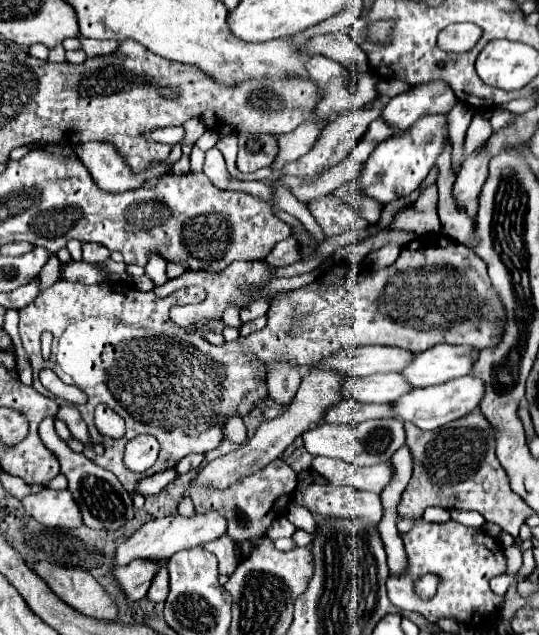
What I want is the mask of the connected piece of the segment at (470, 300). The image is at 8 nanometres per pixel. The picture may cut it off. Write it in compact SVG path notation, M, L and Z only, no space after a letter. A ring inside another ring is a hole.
M428 233L428 235L416 237L414 241L410 241L408 245L402 247L398 259L396 259L390 267L378 269L376 273L370 273L370 275L362 275L358 269L352 269L352 267L348 267L348 265L336 265L332 271L326 271L326 273L324 273L320 279L316 279L314 283L310 283L310 285L306 285L306 287L300 287L300 289L294 289L294 291L288 291L288 293L282 293L278 299L274 299L274 301L272 301L272 307L270 307L270 313L268 313L268 325L266 325L262 331L256 331L256 333L252 333L252 335L248 335L248 337L238 337L236 341L224 343L222 347L210 345L202 335L198 335L198 333L194 333L194 331L184 331L184 329L180 329L180 327L178 327L176 323L172 323L170 317L168 317L168 311L170 311L172 305L200 303L200 301L204 301L204 299L206 299L206 291L204 291L202 287L184 287L184 289L178 289L176 293L172 293L172 295L160 299L160 297L156 297L152 291L142 293L142 291L134 289L132 285L130 285L130 287L128 287L128 285L118 285L118 283L82 285L82 283L70 283L70 281L66 281L66 279L60 279L60 281L54 283L50 289L40 291L40 295L34 299L34 303L22 307L22 311L20 311L20 325L22 325L20 331L26 329L26 327L30 327L30 357L38 357L38 363L32 363L32 369L34 369L34 383L32 383L32 387L34 387L38 393L54 399L59 406L66 405L67 402L54 396L42 387L42 383L38 381L38 373L40 373L42 369L52 369L64 383L76 385L78 389L82 389L82 391L88 395L88 401L86 401L84 405L76 405L76 409L82 413L82 419L84 419L86 425L88 425L90 443L92 443L92 445L94 445L94 443L102 443L102 445L106 447L106 453L104 453L104 455L96 455L88 445L86 445L86 449L84 449L82 453L84 453L90 461L94 461L96 465L100 465L100 467L112 471L112 473L120 479L120 483L122 483L130 493L136 491L138 481L142 481L142 479L148 477L148 475L154 475L154 473L158 473L158 471L162 471L162 469L174 467L182 457L186 457L186 455L190 455L190 453L208 453L208 451L216 449L216 447L224 441L222 427L226 425L226 419L230 419L230 417L234 417L234 415L238 415L238 417L248 415L254 407L258 407L258 405L268 397L268 387L266 387L268 367L270 367L270 363L276 363L278 359L286 359L286 363L294 363L298 369L304 371L304 369L310 367L310 363L318 363L318 359L326 359L326 357L334 355L334 351L340 351L340 349L346 349L346 347L362 347L362 345L396 345L396 347L402 347L402 349L420 353L420 351L426 351L426 349L430 349L430 347L434 347L434 345L438 345L438 343L454 343L454 345L470 345L474 351L482 351L482 349L486 349L486 347L494 347L494 345L500 341L500 337L502 337L502 325L504 325L504 321L506 321L504 307L502 307L500 299L496 297L496 293L494 293L494 289L492 289L492 285L490 285L490 277L488 277L488 273L486 273L486 263L484 263L482 259L478 259L478 255L474 255L470 249L466 249L466 247L460 245L460 243L454 243L450 237L446 237L446 235L442 235L442 233ZM86 317L96 317L96 319L102 321L102 323L82 323L80 319L86 319ZM42 331L50 331L50 333L54 335L52 357L50 357L48 361L42 359L42 355L40 355L40 335L42 335ZM82 333L84 333L84 339L86 339L86 337L92 339L92 341L88 341L88 343L92 343L92 345L96 343L96 345L98 345L98 347L96 347L98 351L94 351L94 347L90 347L92 357L90 357L90 353L88 353L88 355L84 355L84 353L74 355L74 349L76 349L76 335L82 335ZM100 403L108 405L112 411L116 411L116 413L126 421L126 433L124 433L122 439L106 439L106 437L100 435L100 431L94 427L94 407L100 405ZM140 433L146 433L146 435L156 437L162 449L160 449L160 459L158 459L148 471L144 471L144 473L140 473L140 475L134 475L134 473L130 473L130 471L124 467L124 463L122 463L122 451L124 451L126 441L132 439L132 437L136 437L136 435L140 435Z

